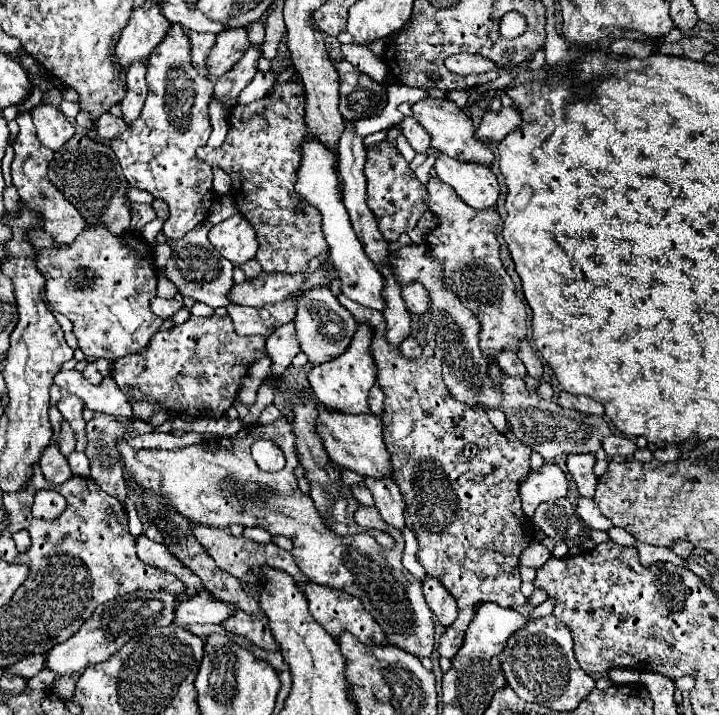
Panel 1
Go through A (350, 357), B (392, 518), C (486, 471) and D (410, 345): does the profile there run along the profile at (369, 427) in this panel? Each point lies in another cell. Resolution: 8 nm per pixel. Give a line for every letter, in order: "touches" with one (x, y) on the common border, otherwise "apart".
A: touches (342, 413)
B: touches (377, 478)
C: touches (385, 446)
D: apart

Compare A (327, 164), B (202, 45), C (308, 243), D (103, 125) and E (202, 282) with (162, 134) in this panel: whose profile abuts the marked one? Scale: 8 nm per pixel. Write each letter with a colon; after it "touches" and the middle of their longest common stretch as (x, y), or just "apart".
A: apart
B: touches (190, 56)
C: touches (201, 159)
D: touches (118, 135)
E: touches (190, 230)

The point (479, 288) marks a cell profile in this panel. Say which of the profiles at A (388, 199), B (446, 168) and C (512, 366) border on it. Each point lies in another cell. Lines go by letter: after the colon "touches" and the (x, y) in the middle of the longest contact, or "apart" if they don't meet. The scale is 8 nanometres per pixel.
A: touches (428, 196)
B: touches (461, 199)
C: touches (499, 351)

